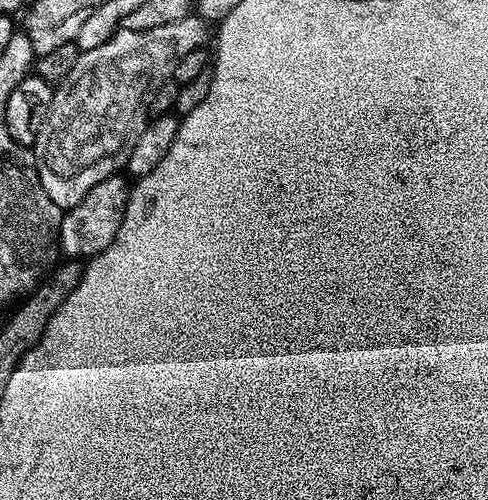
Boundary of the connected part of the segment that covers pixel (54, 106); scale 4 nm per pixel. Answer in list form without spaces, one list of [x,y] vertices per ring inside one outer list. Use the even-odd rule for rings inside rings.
[[[196,16],[175,20],[175,24],[163,24],[163,28],[151,28],[143,32],[118,29],[113,37],[99,44],[99,48],[82,50],[76,55],[78,58],[66,72],[65,79],[56,83],[49,110],[37,133],[37,141],[31,147],[37,160],[39,180],[47,196],[51,196],[51,200],[55,200],[62,211],[67,212],[84,200],[87,192],[95,188],[95,184],[128,167],[135,140],[141,135],[147,121],[145,110],[151,87],[154,83],[166,81],[180,58],[202,49],[209,38],[209,30],[210,23]]]

